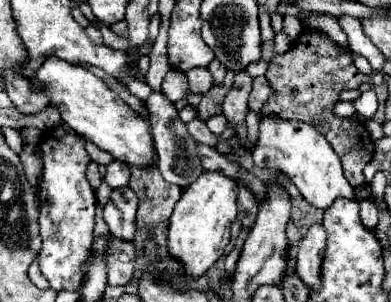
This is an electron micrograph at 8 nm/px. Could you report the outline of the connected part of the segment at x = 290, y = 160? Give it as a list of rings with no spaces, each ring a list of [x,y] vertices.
[[[276,116],[262,118],[260,138],[256,142],[256,148],[252,150],[252,158],[258,168],[286,172],[290,180],[296,184],[296,188],[300,190],[302,198],[320,210],[330,208],[336,198],[356,200],[354,188],[344,178],[340,158],[336,156],[328,140],[314,126],[306,122],[280,120]]]

